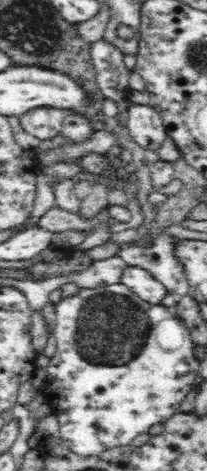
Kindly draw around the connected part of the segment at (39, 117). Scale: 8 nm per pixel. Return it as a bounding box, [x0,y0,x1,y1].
[19,107,66,140]

